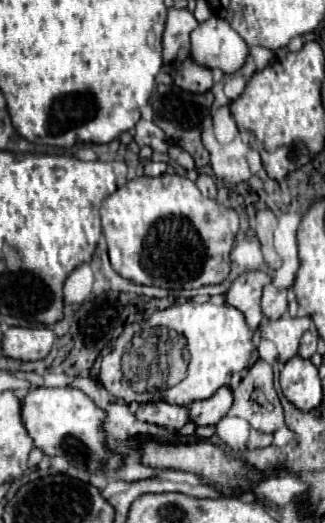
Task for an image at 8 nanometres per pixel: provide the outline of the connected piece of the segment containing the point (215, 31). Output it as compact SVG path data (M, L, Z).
M218 16L198 24L190 34L190 58L206 68L220 68L224 74L234 74L242 68L248 56L248 46L240 34Z

